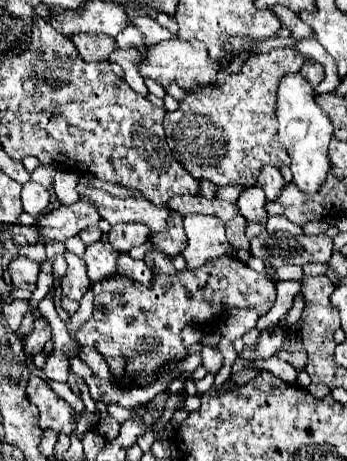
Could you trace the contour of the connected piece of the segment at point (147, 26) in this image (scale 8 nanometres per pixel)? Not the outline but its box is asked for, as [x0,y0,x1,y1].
[139,18,173,46]

